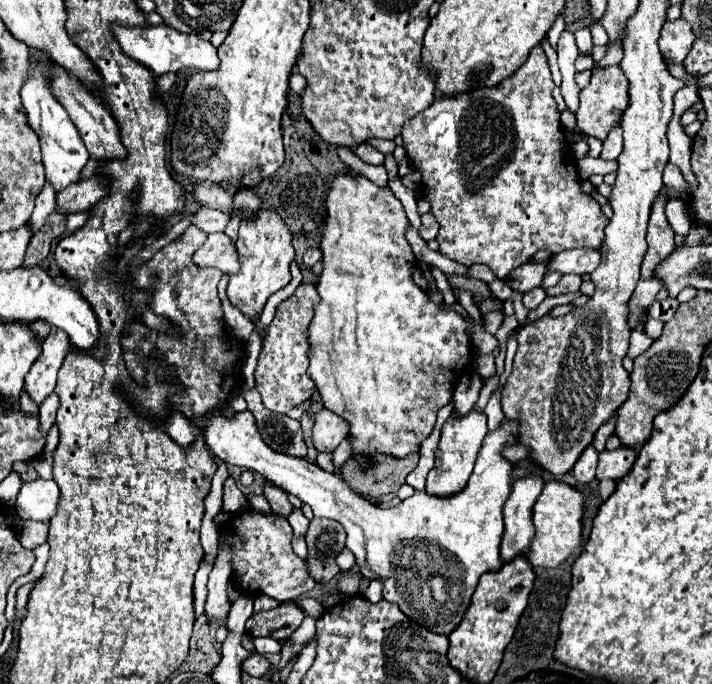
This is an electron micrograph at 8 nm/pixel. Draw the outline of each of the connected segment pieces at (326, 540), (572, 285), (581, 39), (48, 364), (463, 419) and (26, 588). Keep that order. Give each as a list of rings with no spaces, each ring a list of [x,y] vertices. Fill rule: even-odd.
[[[314,518],[306,532],[308,544],[308,568],[312,570],[312,578],[318,582],[328,582],[334,578],[340,568],[334,564],[334,556],[346,546],[346,532],[340,522],[328,518]]]
[[[564,274],[554,288],[546,290],[546,294],[548,296],[558,296],[558,294],[568,294],[568,292],[578,292],[580,284],[582,284],[580,276],[576,276],[576,274]]]
[[[586,26],[586,28],[580,28],[580,30],[576,30],[574,32],[574,36],[576,36],[576,44],[578,44],[578,48],[580,48],[580,54],[590,54],[592,52],[592,38],[590,38],[590,26]]]
[[[54,328],[50,332],[50,336],[44,340],[42,354],[32,364],[32,368],[26,376],[26,384],[24,384],[28,396],[38,406],[54,392],[56,382],[58,382],[58,370],[68,354],[68,350],[70,350],[68,336],[62,330]]]
[[[470,410],[466,416],[456,416],[452,414],[450,420],[442,426],[442,438],[438,444],[438,452],[436,452],[436,464],[434,468],[428,472],[426,478],[426,492],[428,494],[436,494],[436,496],[450,496],[460,492],[468,478],[472,476],[474,470],[474,462],[478,458],[482,440],[488,432],[488,424],[486,424],[486,414],[478,412],[478,410]]]
[[[27,583],[21,586],[17,591],[16,596],[16,615],[19,618],[22,618],[24,611],[26,609],[26,605],[28,602],[28,596],[34,587],[35,583]]]

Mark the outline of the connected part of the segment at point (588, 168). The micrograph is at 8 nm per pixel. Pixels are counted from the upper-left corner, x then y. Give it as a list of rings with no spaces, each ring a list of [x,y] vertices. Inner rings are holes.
[[[590,156],[577,161],[578,175],[581,181],[588,180],[591,176],[605,176],[608,172],[616,170],[616,160],[600,160],[600,158],[590,158]]]

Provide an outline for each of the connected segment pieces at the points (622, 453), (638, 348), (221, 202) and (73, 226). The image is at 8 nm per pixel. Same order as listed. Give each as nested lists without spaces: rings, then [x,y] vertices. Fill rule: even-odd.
[[[620,446],[616,450],[602,450],[596,476],[600,480],[604,478],[620,480],[632,468],[634,460],[636,460],[636,452],[634,448],[628,448],[628,446]]]
[[[632,330],[632,336],[630,336],[630,348],[628,348],[628,358],[638,358],[640,354],[644,354],[648,348],[650,348],[650,344],[652,344],[654,340],[650,338],[650,336],[646,336],[646,332],[644,330]]]
[[[198,186],[194,196],[200,200],[202,206],[208,206],[208,208],[224,208],[224,212],[230,212],[234,210],[234,202],[232,202],[232,196],[228,192],[224,192],[222,188],[204,188],[204,186]]]
[[[78,212],[78,214],[68,214],[68,216],[66,216],[66,232],[68,232],[68,234],[76,232],[76,230],[84,224],[86,216],[88,216],[88,214],[84,214],[84,212]]]

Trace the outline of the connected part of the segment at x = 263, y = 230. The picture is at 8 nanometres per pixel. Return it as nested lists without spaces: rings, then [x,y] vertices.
[[[262,208],[252,218],[242,220],[236,248],[240,250],[242,266],[240,266],[238,274],[230,276],[228,300],[232,302],[232,306],[240,308],[248,318],[254,318],[262,312],[268,296],[278,292],[280,288],[284,288],[290,282],[288,266],[294,258],[292,232],[286,226],[286,222],[280,218],[278,212],[272,212],[272,208]]]

